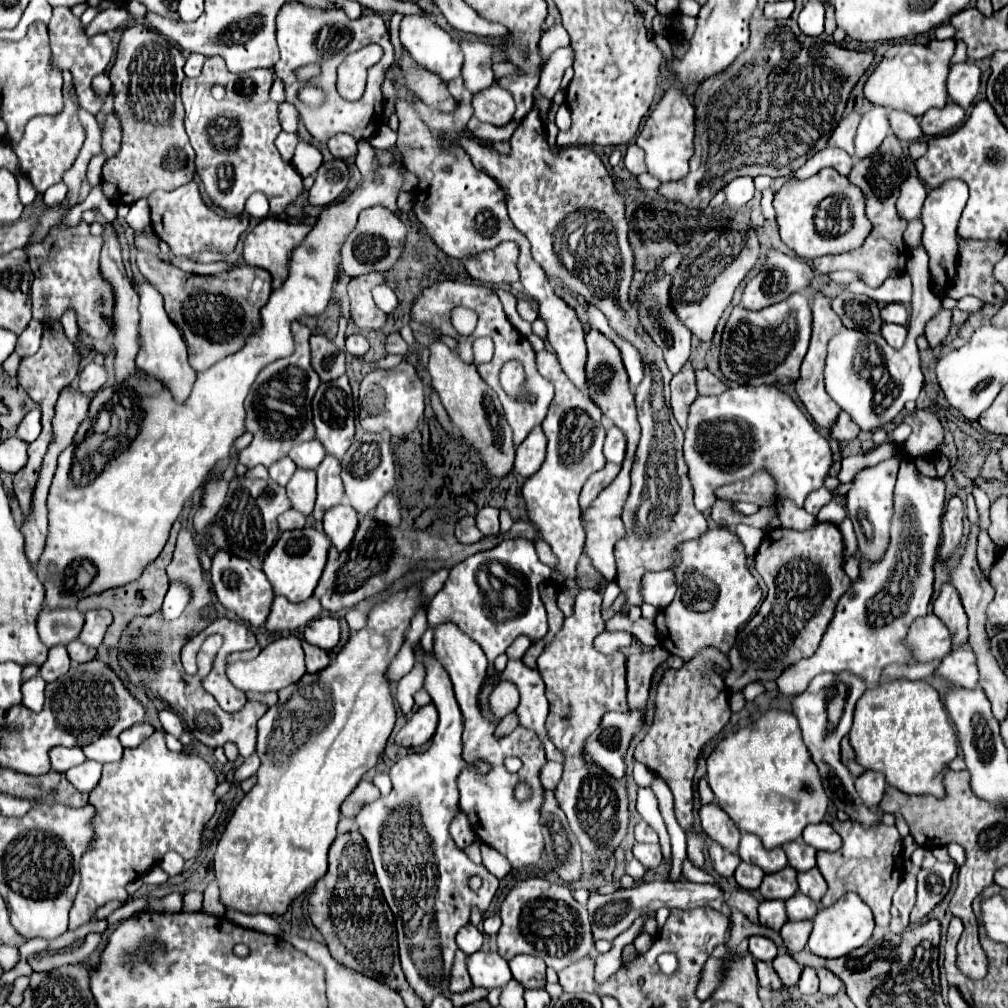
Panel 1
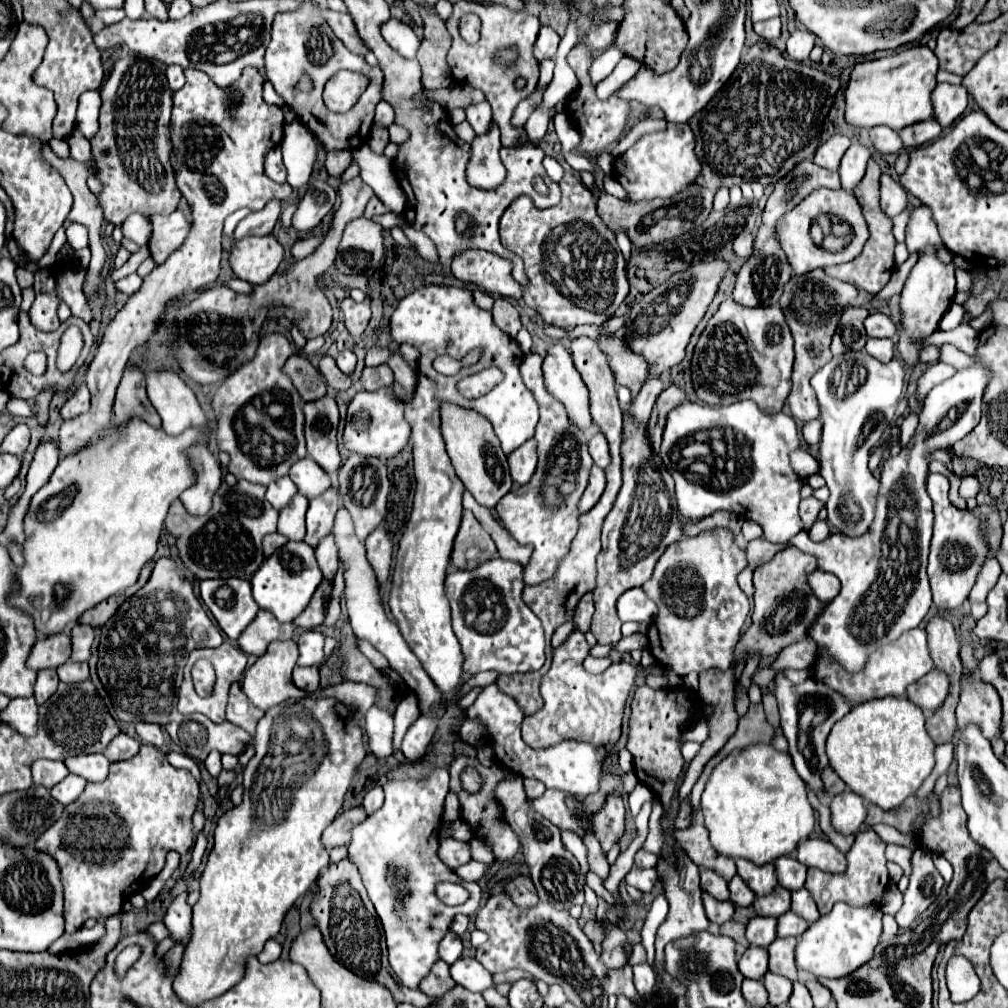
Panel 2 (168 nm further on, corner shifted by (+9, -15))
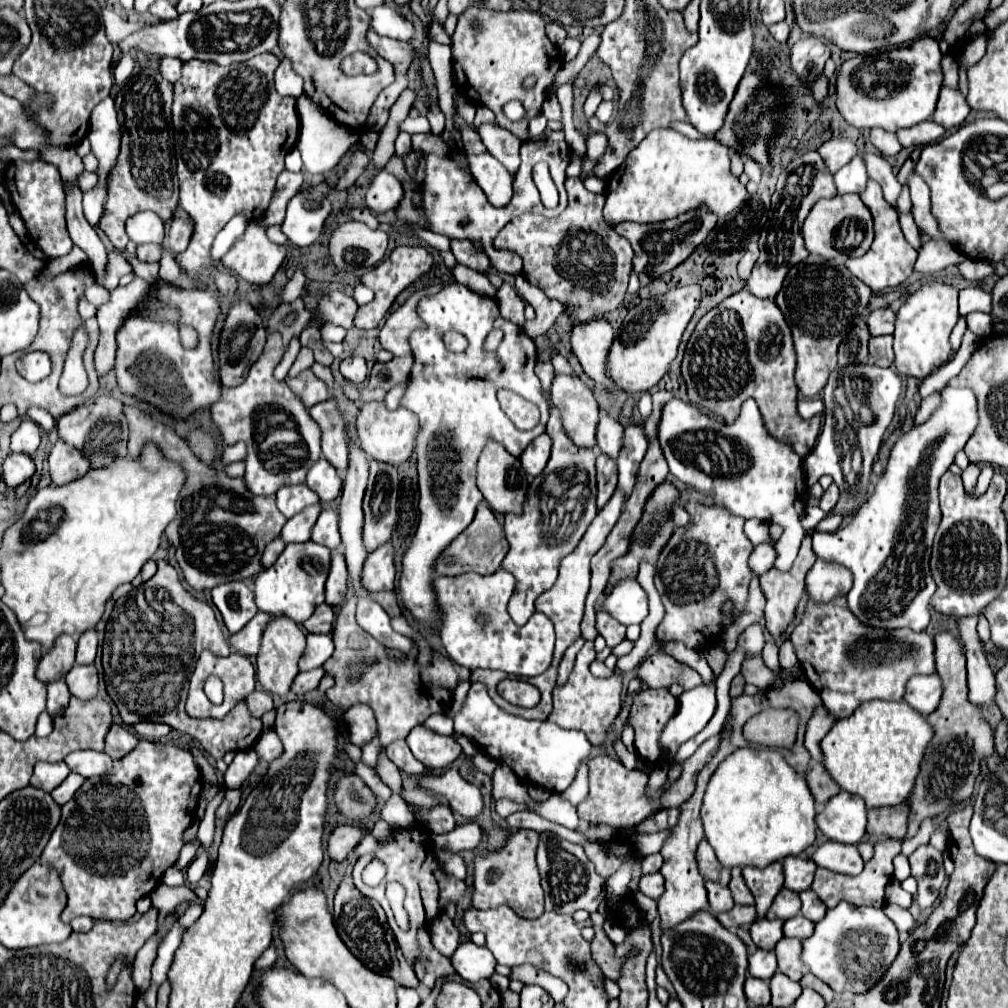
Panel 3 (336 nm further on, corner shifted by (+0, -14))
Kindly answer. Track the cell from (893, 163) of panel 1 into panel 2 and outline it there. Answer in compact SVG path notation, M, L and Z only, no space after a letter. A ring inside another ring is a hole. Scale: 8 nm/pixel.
M875 159L869 161L867 165L867 173L863 177L863 181L855 187L855 197L863 209L863 217L867 221L867 227L869 227L869 239L861 251L859 257L855 257L853 261L849 263L843 263L843 265L833 265L833 267L827 267L825 273L829 277L835 277L835 279L841 279L845 283L853 283L857 289L863 289L871 295L875 295L879 289L883 289L887 285L887 281L891 279L891 273L893 273L893 249L895 249L895 237L891 233L891 219L887 219L887 215L883 215L881 207L879 207L879 179L881 179L881 167L877 165Z

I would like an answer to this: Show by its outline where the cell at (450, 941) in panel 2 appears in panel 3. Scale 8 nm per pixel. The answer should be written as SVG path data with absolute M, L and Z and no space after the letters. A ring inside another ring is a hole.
M440 914L438 918L432 920L428 934L430 934L432 946L444 956L452 956L452 952L460 944L460 934L458 934L454 922L446 914Z

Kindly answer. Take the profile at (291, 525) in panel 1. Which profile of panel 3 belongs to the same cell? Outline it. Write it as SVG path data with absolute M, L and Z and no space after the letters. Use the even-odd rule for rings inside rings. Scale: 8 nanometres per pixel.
M276 538L276 540L272 540L268 546L266 546L266 550L264 550L264 554L262 554L262 568L268 568L268 566L272 566L274 562L276 562L276 558L282 554L282 550L284 550L284 542L282 542L282 538Z

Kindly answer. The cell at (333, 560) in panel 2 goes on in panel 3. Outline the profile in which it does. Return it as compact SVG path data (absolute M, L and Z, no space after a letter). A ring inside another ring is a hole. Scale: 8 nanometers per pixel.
M340 552L332 556L332 568L330 576L326 580L326 604L336 608L342 604L344 596L348 592L348 574L346 574L346 562Z

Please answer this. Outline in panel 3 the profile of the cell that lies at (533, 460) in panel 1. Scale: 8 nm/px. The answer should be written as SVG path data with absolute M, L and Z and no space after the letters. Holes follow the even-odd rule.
M542 434L536 440L532 440L520 456L524 470L532 476L538 476L550 458L550 448L552 448L552 440L548 434Z

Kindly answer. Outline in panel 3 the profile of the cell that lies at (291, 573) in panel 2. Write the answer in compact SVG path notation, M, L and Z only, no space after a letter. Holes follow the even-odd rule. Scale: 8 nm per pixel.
M308 540L302 544L288 544L280 558L254 580L254 598L258 610L266 614L286 614L296 624L302 624L312 616L316 606L324 602L324 582L330 572L332 550Z

